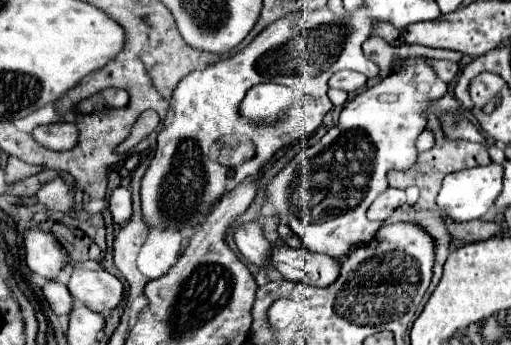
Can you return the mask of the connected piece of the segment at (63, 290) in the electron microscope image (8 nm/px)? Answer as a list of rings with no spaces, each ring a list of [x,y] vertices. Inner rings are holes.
[[[46,281],[42,285],[42,293],[50,305],[50,309],[56,313],[56,315],[68,315],[70,309],[72,309],[72,295],[68,291],[68,287],[60,281]]]

